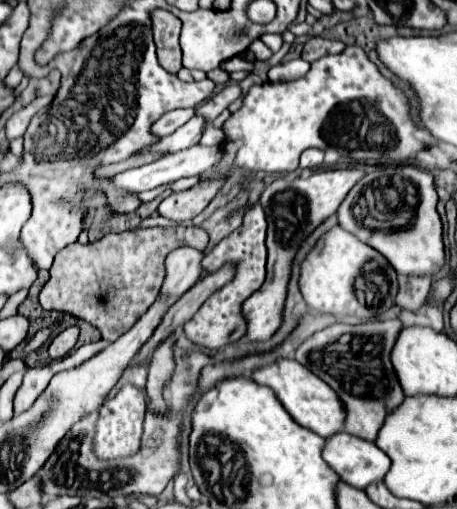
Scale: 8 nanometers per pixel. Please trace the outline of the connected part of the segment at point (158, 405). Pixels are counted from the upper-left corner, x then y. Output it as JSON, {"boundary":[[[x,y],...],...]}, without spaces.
{"boundary":[[[166,339],[152,355],[150,359],[150,375],[148,375],[148,397],[150,397],[150,409],[156,413],[164,413],[168,411],[164,397],[162,397],[162,389],[166,385],[166,381],[170,379],[172,371],[174,371],[174,359],[172,359],[172,339]]]}

